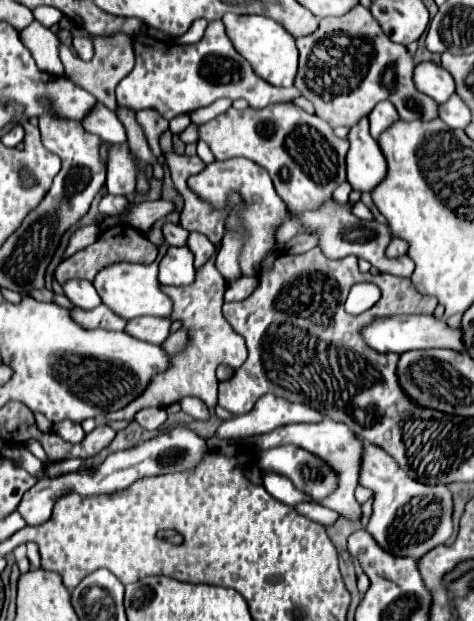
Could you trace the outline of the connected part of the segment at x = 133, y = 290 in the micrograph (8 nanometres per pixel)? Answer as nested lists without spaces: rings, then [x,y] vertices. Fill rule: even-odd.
[[[163,240],[162,246],[158,249],[159,253],[156,262],[152,264],[116,264],[116,266],[106,266],[104,272],[100,272],[94,278],[94,288],[102,296],[102,302],[114,310],[118,316],[124,320],[132,320],[138,316],[164,316],[168,318],[172,314],[172,300],[160,290],[158,282],[158,262],[165,255],[169,245]]]

